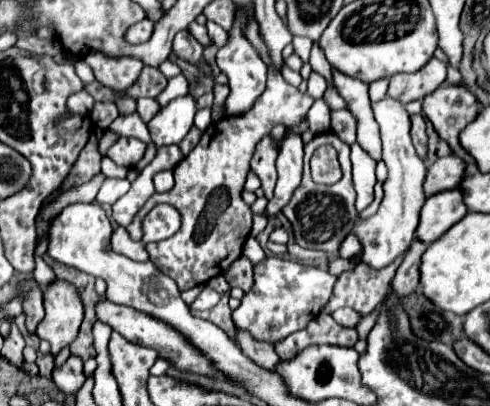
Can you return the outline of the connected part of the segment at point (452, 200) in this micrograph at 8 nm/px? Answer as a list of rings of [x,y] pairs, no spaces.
[[[444,190],[430,198],[426,198],[420,214],[420,224],[416,230],[416,238],[422,238],[422,242],[434,242],[438,236],[442,236],[450,226],[462,220],[462,216],[468,212],[462,190]]]

